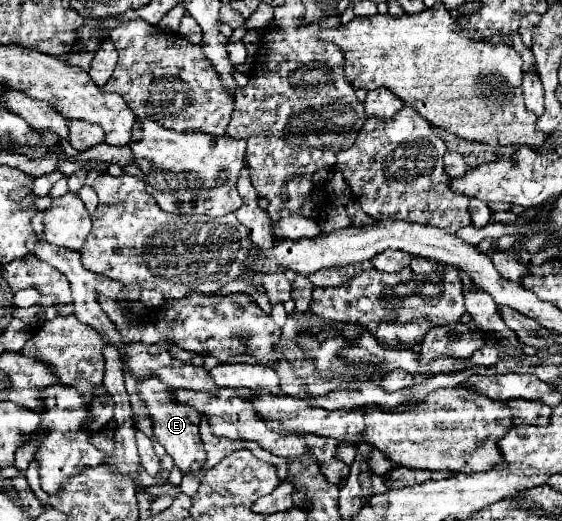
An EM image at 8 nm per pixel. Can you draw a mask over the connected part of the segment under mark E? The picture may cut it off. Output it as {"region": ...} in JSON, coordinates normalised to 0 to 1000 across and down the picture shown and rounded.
{"region":[[[262,724],[262,727],[247,731],[247,758],[258,770],[262,793],[272,800],[272,831],[276,831],[276,839],[294,858],[297,873],[308,877],[311,896],[326,912],[336,912],[336,908],[343,908],[340,893],[347,885],[358,893],[358,900],[361,900],[361,893],[368,885],[368,869],[361,862],[361,846],[358,846],[358,835],[354,835],[358,800],[354,800],[354,793],[343,781],[319,777],[319,774],[304,770],[301,754],[304,754],[301,743],[294,743],[290,731],[279,731],[279,724]]]}

